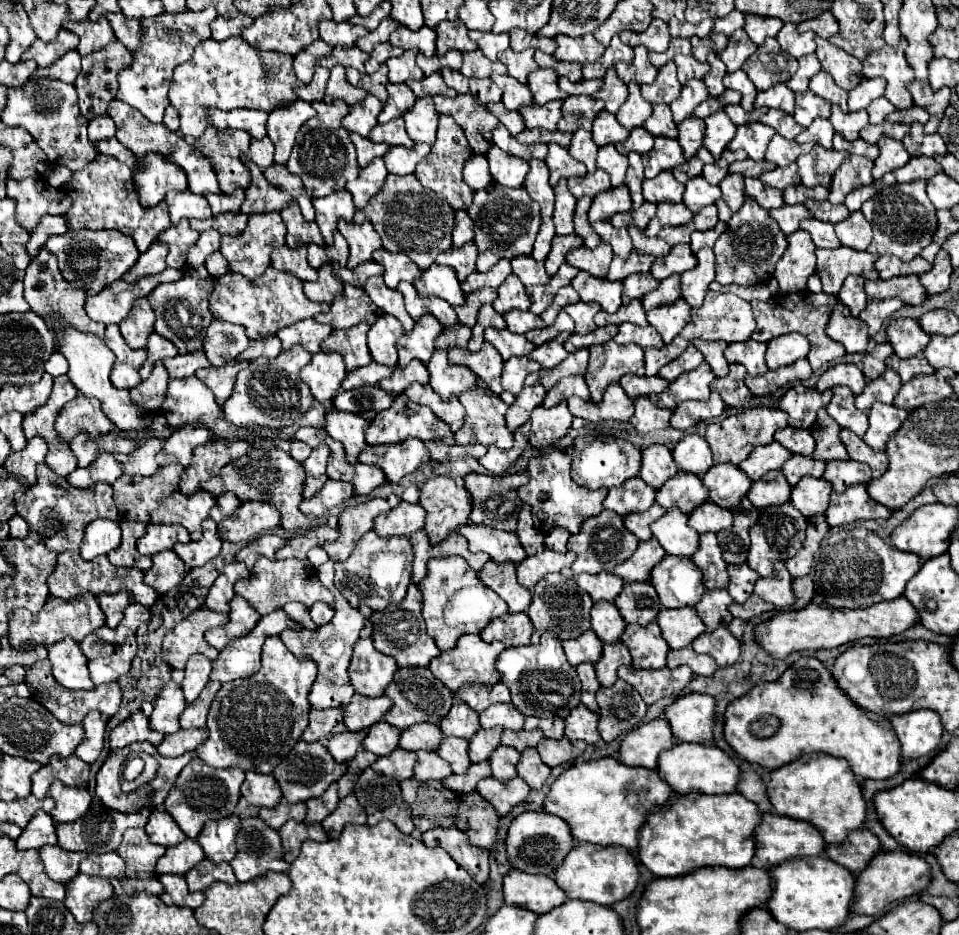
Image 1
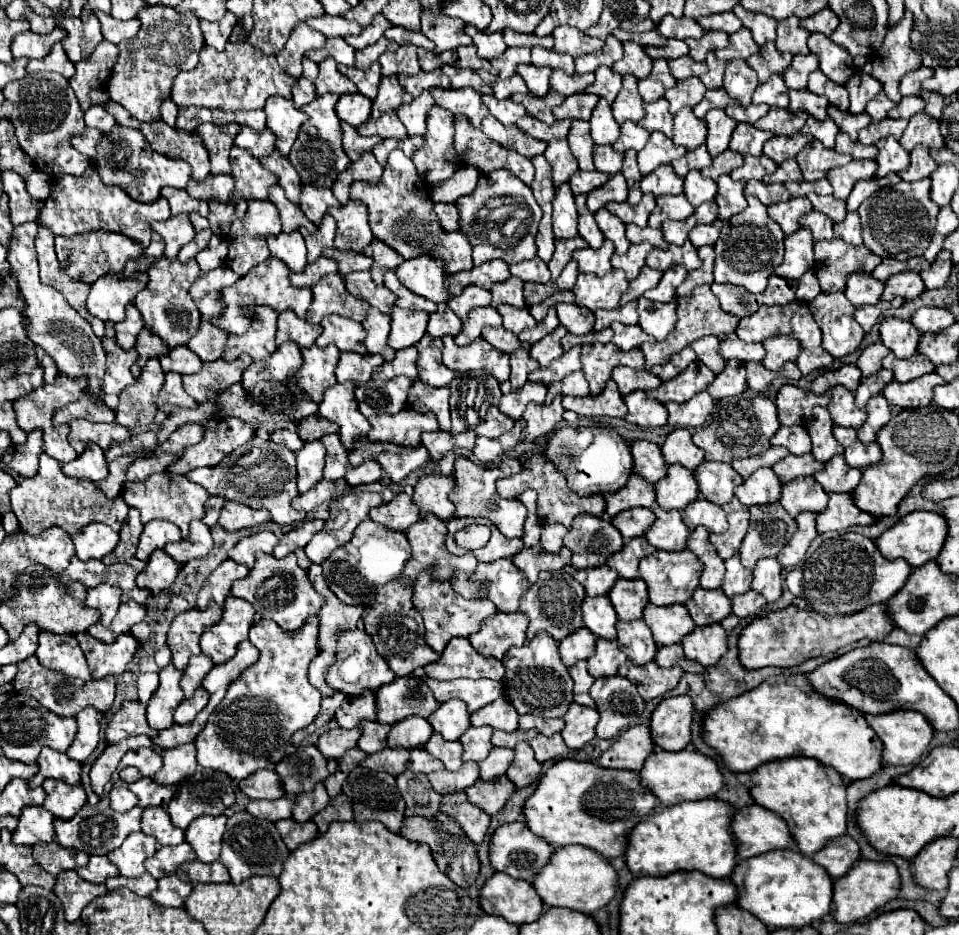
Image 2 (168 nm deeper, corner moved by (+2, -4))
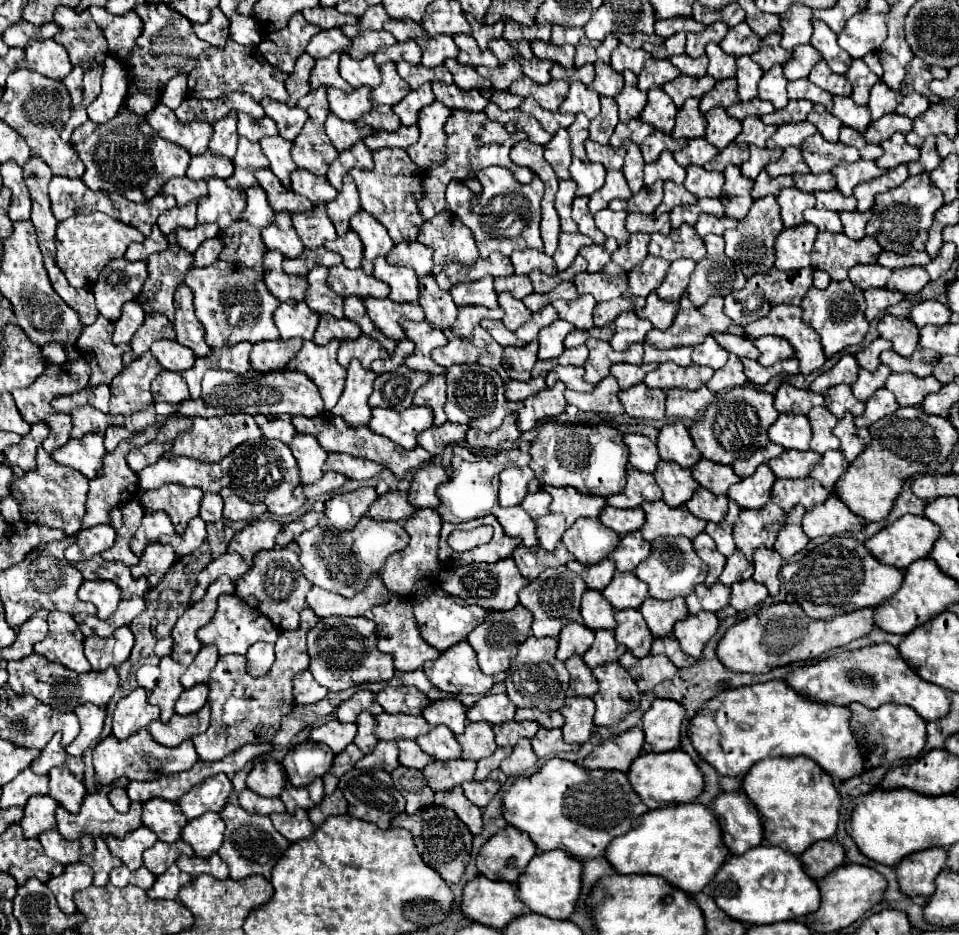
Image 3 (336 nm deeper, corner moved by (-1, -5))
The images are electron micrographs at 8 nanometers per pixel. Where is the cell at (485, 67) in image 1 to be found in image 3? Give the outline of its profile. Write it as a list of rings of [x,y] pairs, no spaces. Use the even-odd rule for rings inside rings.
[[[460,35],[460,37],[456,37],[454,41],[456,41],[456,45],[460,47],[458,63],[470,65],[470,67],[480,67],[480,65],[484,65],[484,67],[490,67],[490,69],[494,69],[496,65],[500,65],[490,51],[480,51],[480,47],[478,47],[476,41],[474,41],[474,37],[470,37],[470,35]]]

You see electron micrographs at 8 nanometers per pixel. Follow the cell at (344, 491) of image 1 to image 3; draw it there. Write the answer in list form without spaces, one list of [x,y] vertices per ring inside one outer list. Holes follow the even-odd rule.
[[[326,473],[320,481],[312,483],[312,485],[300,485],[294,489],[296,497],[306,497],[306,499],[316,499],[320,495],[328,495],[334,493],[336,489],[340,489],[346,483],[346,477],[340,473]]]

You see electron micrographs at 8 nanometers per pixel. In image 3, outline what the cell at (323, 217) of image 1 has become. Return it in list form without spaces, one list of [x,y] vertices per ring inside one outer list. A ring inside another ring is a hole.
[[[296,169],[296,173],[292,173],[292,191],[302,197],[306,195],[314,205],[328,203],[338,195],[338,191],[332,189],[332,185],[328,185],[328,179],[304,173],[304,169]]]

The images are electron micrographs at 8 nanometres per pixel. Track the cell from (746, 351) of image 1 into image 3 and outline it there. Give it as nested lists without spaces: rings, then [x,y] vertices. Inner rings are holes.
[[[714,333],[712,335],[716,339],[716,343],[726,349],[728,353],[734,353],[738,357],[748,357],[748,359],[758,359],[760,351],[756,349],[756,345],[752,341],[748,341],[748,337],[744,335],[732,335],[732,333]]]

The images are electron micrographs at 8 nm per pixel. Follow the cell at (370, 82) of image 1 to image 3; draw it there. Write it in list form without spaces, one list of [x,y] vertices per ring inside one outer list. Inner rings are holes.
[[[346,53],[340,57],[340,75],[354,87],[368,87],[374,89],[380,85],[380,69],[374,63],[374,57],[368,55],[362,61],[352,61]]]

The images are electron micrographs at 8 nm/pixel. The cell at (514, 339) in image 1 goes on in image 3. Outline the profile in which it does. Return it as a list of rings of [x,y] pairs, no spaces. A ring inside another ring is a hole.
[[[484,319],[480,325],[482,325],[502,347],[524,347],[524,345],[526,345],[526,343],[520,341],[512,331],[508,331],[508,329],[502,325],[502,321]]]

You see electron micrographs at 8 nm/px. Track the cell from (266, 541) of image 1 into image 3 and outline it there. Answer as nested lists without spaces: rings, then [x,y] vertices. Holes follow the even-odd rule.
[[[258,519],[252,525],[246,525],[230,543],[228,551],[242,555],[242,559],[252,565],[252,557],[262,549],[274,549],[274,539],[280,533],[282,525],[270,519]]]

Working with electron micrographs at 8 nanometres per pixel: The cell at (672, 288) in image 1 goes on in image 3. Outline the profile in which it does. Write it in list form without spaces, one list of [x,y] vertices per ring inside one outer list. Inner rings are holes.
[[[688,259],[674,261],[668,269],[668,275],[664,277],[664,283],[658,285],[656,295],[662,301],[678,301],[682,297],[684,289],[688,287],[688,279],[690,279],[692,271],[694,271],[694,261],[688,261]]]

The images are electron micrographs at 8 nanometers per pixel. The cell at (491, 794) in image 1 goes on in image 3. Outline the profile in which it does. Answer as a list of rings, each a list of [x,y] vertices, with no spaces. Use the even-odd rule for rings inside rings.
[[[506,775],[500,777],[500,779],[486,779],[486,781],[470,781],[470,783],[464,783],[462,789],[464,789],[464,795],[476,805],[476,807],[486,807],[494,795],[500,791],[500,787],[506,783]]]

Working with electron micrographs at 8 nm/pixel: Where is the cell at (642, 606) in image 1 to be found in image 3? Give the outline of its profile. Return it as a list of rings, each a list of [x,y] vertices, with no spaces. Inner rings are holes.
[[[616,573],[610,585],[602,591],[614,609],[638,609],[648,599],[648,585],[634,573]]]

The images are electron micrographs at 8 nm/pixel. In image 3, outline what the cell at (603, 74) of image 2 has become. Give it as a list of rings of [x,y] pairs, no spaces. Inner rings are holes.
[[[596,63],[594,67],[596,67],[596,81],[590,87],[600,95],[616,97],[624,87],[624,77],[606,63]]]

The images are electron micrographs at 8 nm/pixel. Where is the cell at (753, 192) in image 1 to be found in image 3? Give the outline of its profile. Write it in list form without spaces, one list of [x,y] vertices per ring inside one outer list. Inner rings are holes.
[[[766,171],[758,175],[758,179],[754,181],[754,187],[752,187],[752,197],[754,199],[760,199],[760,197],[766,197],[766,195],[778,195],[782,189],[786,187],[792,187],[792,177],[788,175],[780,175],[776,179],[772,179]]]

